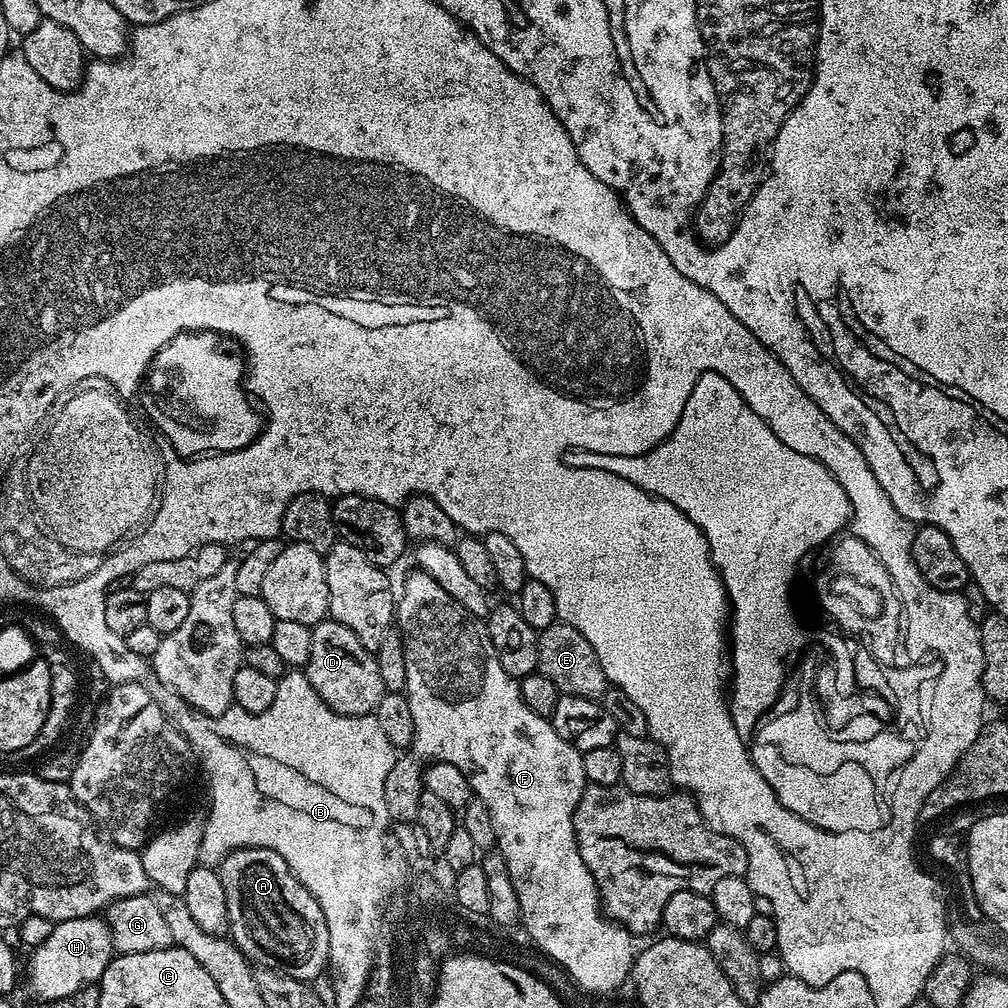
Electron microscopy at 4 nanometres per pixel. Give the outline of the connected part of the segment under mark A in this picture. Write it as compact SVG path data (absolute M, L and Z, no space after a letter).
M239 848L220 863L218 871L222 890L226 890L230 939L248 961L305 982L312 982L323 968L329 967L322 906L298 882L282 854L265 848Z

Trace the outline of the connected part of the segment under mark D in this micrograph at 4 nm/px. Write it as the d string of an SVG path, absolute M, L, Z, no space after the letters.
M325 618L312 628L310 658L306 665L310 686L338 714L343 716L367 716L375 713L378 702L384 697L382 674L378 674L375 655L368 652L346 626Z

